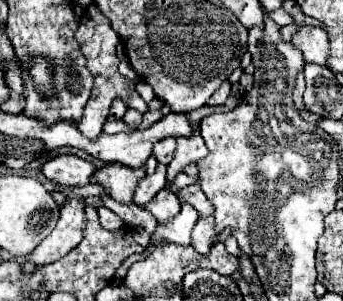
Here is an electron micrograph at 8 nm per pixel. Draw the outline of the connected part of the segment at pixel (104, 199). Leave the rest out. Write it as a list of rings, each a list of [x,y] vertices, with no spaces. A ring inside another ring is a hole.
[[[103,195],[99,197],[100,201],[113,209],[115,213],[119,213],[119,217],[129,225],[129,227],[143,227],[149,235],[153,235],[155,227],[157,227],[157,221],[143,209],[143,207],[137,207],[135,203],[129,203],[129,205],[121,205],[121,203],[115,203],[111,197]],[[135,223],[135,225],[133,225]]]

